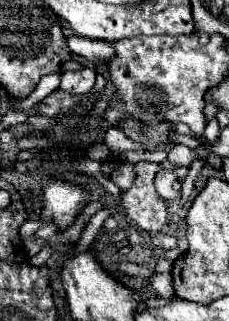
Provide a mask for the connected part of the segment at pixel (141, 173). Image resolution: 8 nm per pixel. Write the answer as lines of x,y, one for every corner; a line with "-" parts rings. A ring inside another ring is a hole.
139,162
137,182
131,190
123,192
121,208
125,216
145,232
159,232
167,220
167,206
159,198
153,186
153,178
159,172
159,164

